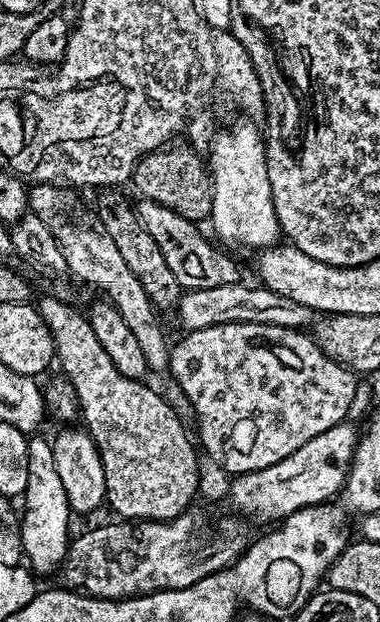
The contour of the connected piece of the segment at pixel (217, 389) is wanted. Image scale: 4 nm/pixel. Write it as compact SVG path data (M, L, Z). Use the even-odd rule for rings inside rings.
M233 322L223 323L219 326L204 327L203 330L186 332L185 338L178 345L174 344L169 350L169 367L168 372L173 373L172 380L179 388L185 392L185 398L188 399L191 406L192 416L197 416L197 425L201 428L200 446L209 452L209 457L217 465L222 465L229 472L229 475L240 475L259 471L263 467L271 467L279 463L279 459L287 459L291 451L299 451L307 439L315 439L315 435L323 435L331 427L342 424L349 413L349 408L355 405L355 389L359 382L358 374L341 365L335 359L331 359L317 345L312 336L300 328L289 328L287 326L264 325L257 322Z

